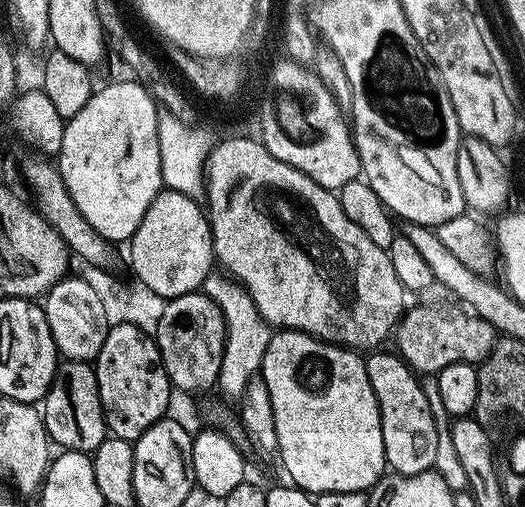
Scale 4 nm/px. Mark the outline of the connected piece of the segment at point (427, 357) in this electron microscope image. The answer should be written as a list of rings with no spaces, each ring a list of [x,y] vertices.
[[[409,309],[394,331],[395,349],[417,372],[435,373],[459,362],[481,363],[492,350],[494,331],[486,320],[465,314],[431,314],[428,310],[421,313]]]

